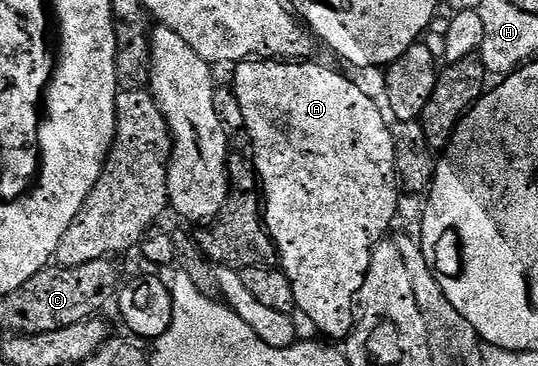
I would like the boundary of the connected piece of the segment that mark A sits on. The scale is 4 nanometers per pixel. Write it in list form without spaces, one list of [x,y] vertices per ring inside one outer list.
[[[252,58],[240,60],[234,65],[235,81],[233,87],[237,94],[237,102],[241,102],[241,114],[245,114],[245,132],[251,135],[251,148],[255,161],[255,171],[258,183],[261,185],[261,219],[267,226],[271,241],[275,243],[278,263],[289,278],[293,286],[293,298],[296,309],[307,315],[307,320],[320,332],[323,338],[330,338],[335,342],[346,341],[347,335],[355,327],[357,319],[357,297],[361,286],[367,277],[371,265],[371,251],[380,240],[388,235],[391,223],[395,220],[395,211],[399,208],[401,185],[395,174],[395,151],[393,150],[393,134],[388,117],[373,104],[368,95],[364,95],[355,86],[347,74],[334,72],[323,64],[316,62],[292,62],[274,58]]]

